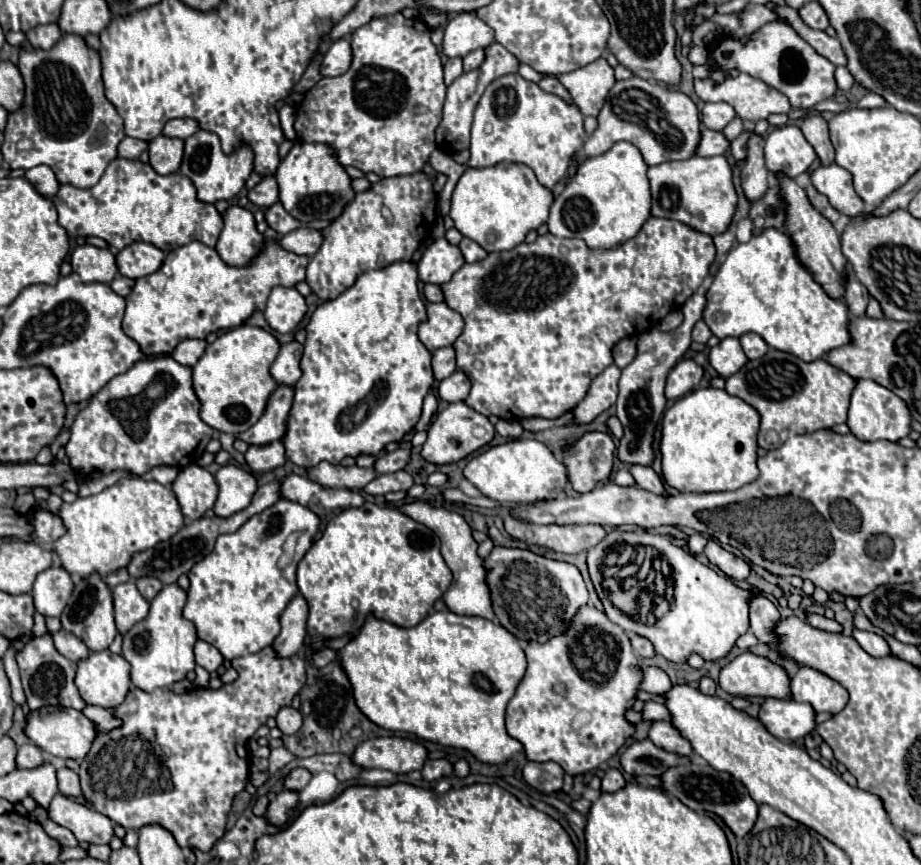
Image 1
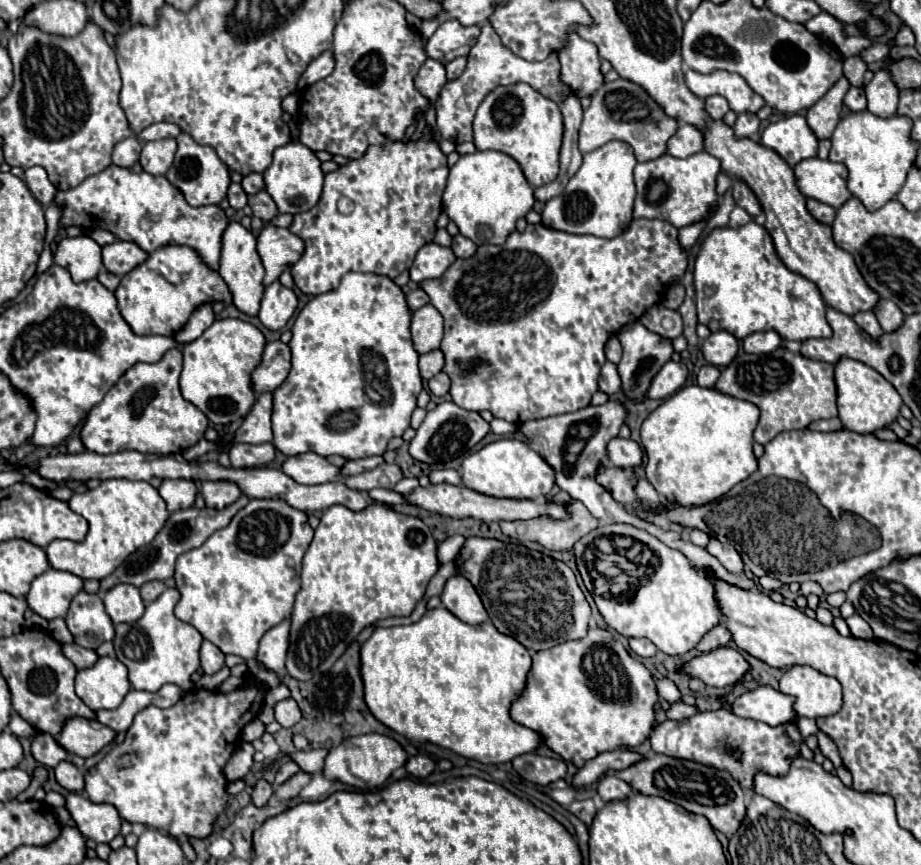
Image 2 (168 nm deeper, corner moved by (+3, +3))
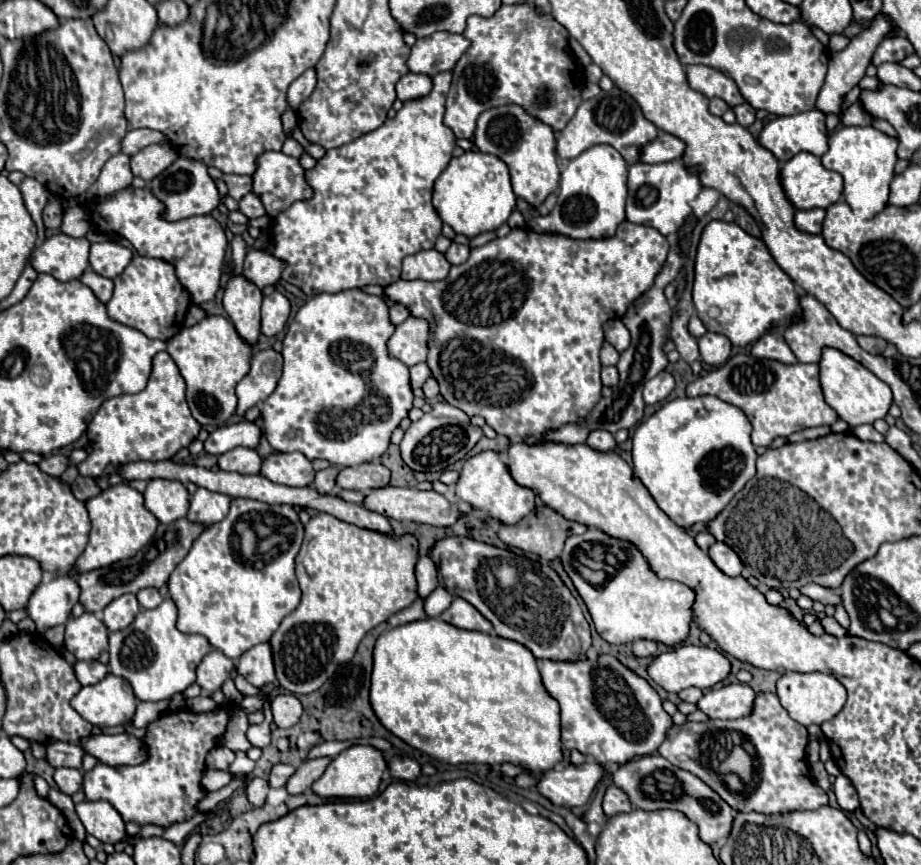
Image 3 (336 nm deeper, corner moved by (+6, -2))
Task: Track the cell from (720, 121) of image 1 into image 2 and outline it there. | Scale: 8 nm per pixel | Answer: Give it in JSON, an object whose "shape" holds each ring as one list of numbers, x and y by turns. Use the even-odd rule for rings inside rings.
{"shape":[[709,96,709,98,705,98,705,108,711,114,711,118,721,120,727,114,729,104,727,104,727,100,723,96]]}

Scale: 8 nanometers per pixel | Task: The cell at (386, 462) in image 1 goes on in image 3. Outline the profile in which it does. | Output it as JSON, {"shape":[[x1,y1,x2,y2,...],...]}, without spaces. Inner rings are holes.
{"shape":[[328,467,324,471,318,471,316,479,314,479,314,487,320,489,320,493,332,493,336,489,336,477,338,477,336,467]]}

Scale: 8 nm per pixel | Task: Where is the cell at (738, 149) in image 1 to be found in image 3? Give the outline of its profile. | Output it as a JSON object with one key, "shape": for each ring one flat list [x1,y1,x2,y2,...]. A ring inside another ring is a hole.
{"shape":[[748,103,734,107,734,113,736,113,736,121,742,127,750,127,756,121,756,109,752,105,748,105]]}

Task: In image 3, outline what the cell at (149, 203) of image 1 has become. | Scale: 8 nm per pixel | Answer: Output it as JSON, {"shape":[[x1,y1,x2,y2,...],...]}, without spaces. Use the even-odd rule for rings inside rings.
{"shape":[[130,185,110,195,108,199,100,201,92,209,90,219,94,229,102,231,104,235,126,237,134,245,138,255,158,257,172,263,176,267,176,275,180,283,192,295,192,301,196,305,212,301,220,289,222,265,224,265,224,255,228,247,224,229,212,215,168,221,164,219,164,213,166,213,166,205,152,193,150,187,136,189]]}

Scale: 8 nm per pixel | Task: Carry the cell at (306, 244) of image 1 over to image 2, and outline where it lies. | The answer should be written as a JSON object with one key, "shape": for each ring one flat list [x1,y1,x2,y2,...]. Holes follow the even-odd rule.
{"shape":[[273,224,263,226,257,236,257,252,265,268,263,284,269,286,275,282,283,270,289,270,299,260,303,250,303,240,289,232,289,228,277,228]]}

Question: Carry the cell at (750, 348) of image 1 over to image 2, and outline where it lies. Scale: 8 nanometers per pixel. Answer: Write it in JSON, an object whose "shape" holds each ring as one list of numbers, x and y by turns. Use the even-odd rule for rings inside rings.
{"shape":[[775,330,767,332,755,332,743,340,743,348,749,354,767,354,773,352,775,348,783,346,783,338]]}

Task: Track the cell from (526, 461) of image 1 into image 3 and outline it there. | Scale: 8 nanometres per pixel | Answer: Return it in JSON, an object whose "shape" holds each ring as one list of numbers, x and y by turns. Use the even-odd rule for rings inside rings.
{"shape":[[482,451,470,459,464,461,464,467,460,471,460,479,456,483,456,497,474,509,486,511,490,517,502,521,502,523,512,523,518,521,520,517,528,515,534,509,536,501,536,491,524,485,518,485,504,459,500,457,498,451]]}

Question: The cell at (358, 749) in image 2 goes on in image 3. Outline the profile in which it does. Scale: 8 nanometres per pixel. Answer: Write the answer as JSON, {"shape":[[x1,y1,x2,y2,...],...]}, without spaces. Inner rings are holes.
{"shape":[[352,745,330,761,324,775,312,785,312,791,318,793,320,797,344,797,344,799,346,797,358,797,358,799,374,797,378,793,382,773,386,769,388,769,388,763,380,749,372,745]]}

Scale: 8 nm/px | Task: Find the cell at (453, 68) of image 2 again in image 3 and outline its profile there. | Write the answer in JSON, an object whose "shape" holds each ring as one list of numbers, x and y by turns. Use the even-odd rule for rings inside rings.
{"shape":[[446,71,446,73,438,73,432,77,434,81,434,89,432,93,426,97,426,99,416,99,416,101,406,101,404,107,396,113,394,119,388,119,382,127,374,129,372,133,366,133,364,137,348,143,348,145,342,145,340,149,330,149,326,151,326,157,320,159,316,163,314,169,306,171,306,181,312,185,314,189,314,197,310,201,296,201,290,205,290,209,286,209,284,213,280,213,278,217,274,217,272,221,272,243,274,243,274,255,280,257,282,261,286,261,286,269,282,273,282,279,286,283,292,283,296,287,300,287,304,291,304,295,308,297,314,297,318,293,338,293,338,291,344,291,344,289,356,289,356,287,364,287,364,285,392,285,400,279,400,265,402,265,402,259,406,255,414,255,418,251,424,251,424,249,432,249,434,247,434,241,436,237,440,235,440,229,442,229,442,219,436,211,436,207,432,205,432,189,434,189,434,181,440,177,440,173,448,167,450,159,452,159,452,149,456,147,456,137,454,133,444,125,442,117,444,117,444,97,450,89,450,81,452,81,452,73]]}

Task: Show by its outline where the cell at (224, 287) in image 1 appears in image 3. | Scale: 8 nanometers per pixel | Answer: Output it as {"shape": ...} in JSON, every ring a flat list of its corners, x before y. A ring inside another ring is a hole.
{"shape":[[136,255,124,269,124,273,114,279,114,295,106,303,108,315,114,321,138,329,148,339,160,341,172,339,184,327,184,319,190,305,192,301,188,301,188,291,178,281,172,263,140,255]]}

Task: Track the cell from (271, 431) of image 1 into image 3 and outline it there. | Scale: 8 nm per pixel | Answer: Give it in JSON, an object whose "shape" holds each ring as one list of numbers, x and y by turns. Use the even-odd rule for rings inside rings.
{"shape":[[240,421,234,425,218,427,204,441,204,449,212,455,222,455,234,447,250,447,256,449,262,437,262,429,256,421]]}

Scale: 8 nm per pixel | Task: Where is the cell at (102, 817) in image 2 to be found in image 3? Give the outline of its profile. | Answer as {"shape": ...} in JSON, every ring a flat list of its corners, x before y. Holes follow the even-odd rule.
{"shape":[[82,801,76,805,86,833,94,835,102,843,118,843,126,831,120,813,108,801]]}

